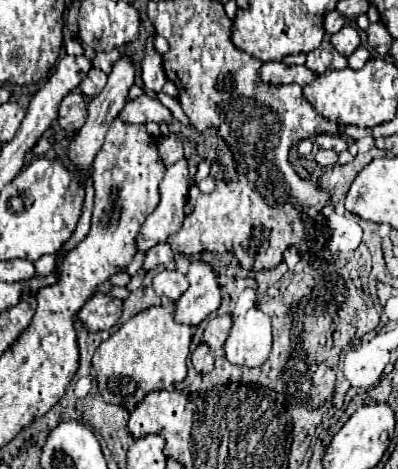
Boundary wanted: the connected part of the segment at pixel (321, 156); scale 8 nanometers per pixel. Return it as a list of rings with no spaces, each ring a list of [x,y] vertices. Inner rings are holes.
[[[318,150],[314,158],[320,166],[334,166],[338,162],[338,154],[334,150]]]

